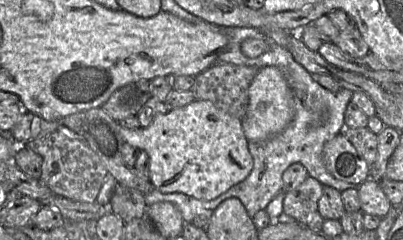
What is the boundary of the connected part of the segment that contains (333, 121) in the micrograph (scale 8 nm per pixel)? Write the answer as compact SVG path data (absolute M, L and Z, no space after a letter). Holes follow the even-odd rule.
M245 27L223 28L228 37L228 44L220 53L216 63L234 64L249 67L267 67L274 66L278 68L286 78L294 97L294 115L291 122L279 134L272 138L262 141L248 141L250 154L253 158L253 169L249 176L231 187L228 191L213 200L200 200L182 193L161 193L153 188L145 194L145 203L148 206L166 201L177 207L184 222L192 222L195 216L200 215L205 210L214 210L229 198L238 198L244 205L248 215L254 217L255 214L266 209L268 204L282 191L282 175L284 171L292 164L302 164L308 172L308 175L318 180L323 186L333 187L340 192L348 188L357 188L360 185L347 183L336 179L327 170L323 160L324 145L339 133L343 132L345 127L344 114L347 105L351 101L353 91L341 88L338 91L330 91L322 87L314 80L301 64L296 62L292 54L284 47L276 44L265 34L260 34L253 30L245 30ZM248 39L258 39L267 43L267 50L258 57L249 58L242 53L242 43Z

